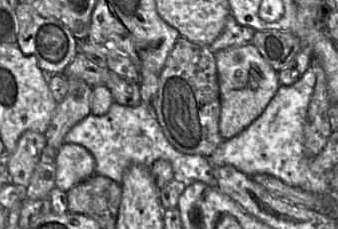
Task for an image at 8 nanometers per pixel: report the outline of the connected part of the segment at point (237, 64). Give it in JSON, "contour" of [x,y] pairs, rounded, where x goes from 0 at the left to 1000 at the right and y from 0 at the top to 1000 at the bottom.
{"contour":[[[746,188],[663,210],[633,240],[651,402],[648,581],[669,611],[707,585],[766,511],[817,410],[828,362],[820,310]]]}

